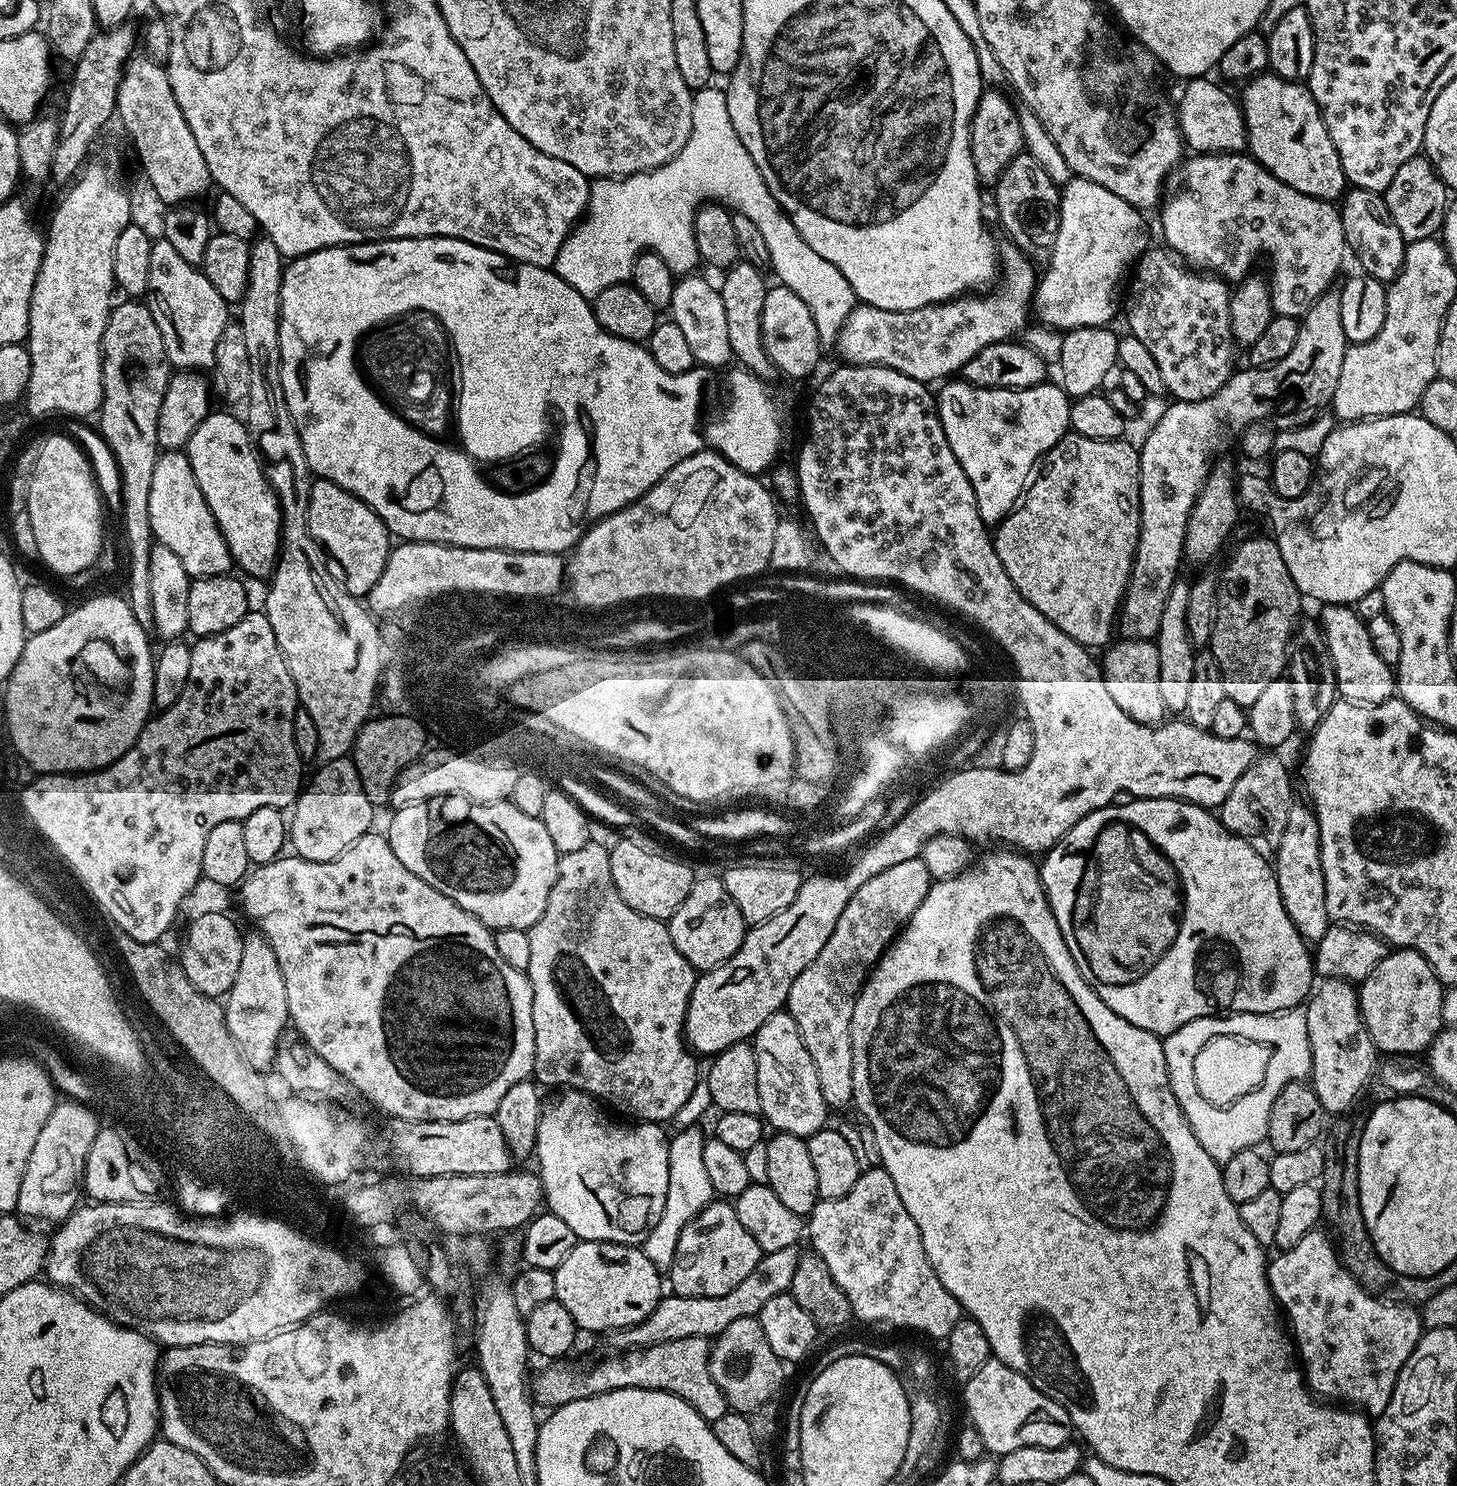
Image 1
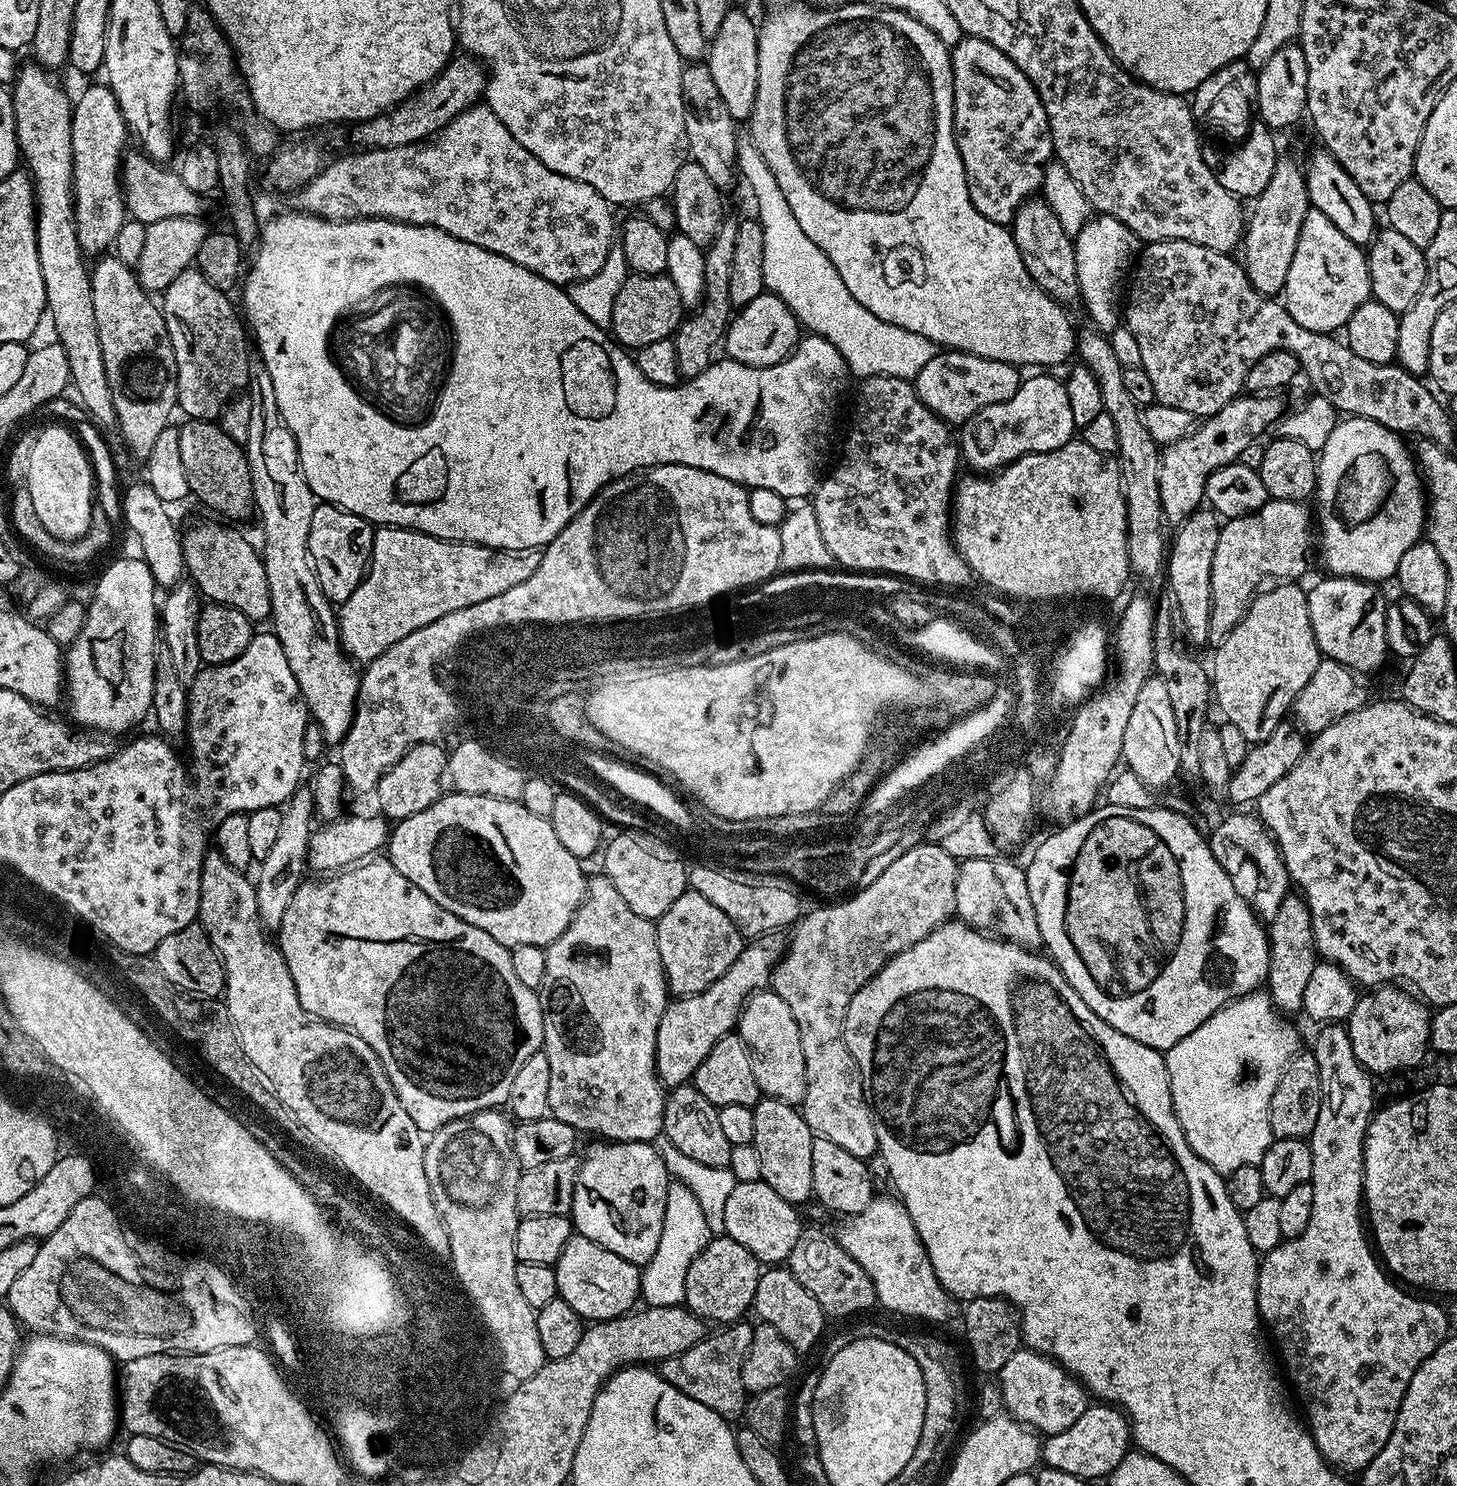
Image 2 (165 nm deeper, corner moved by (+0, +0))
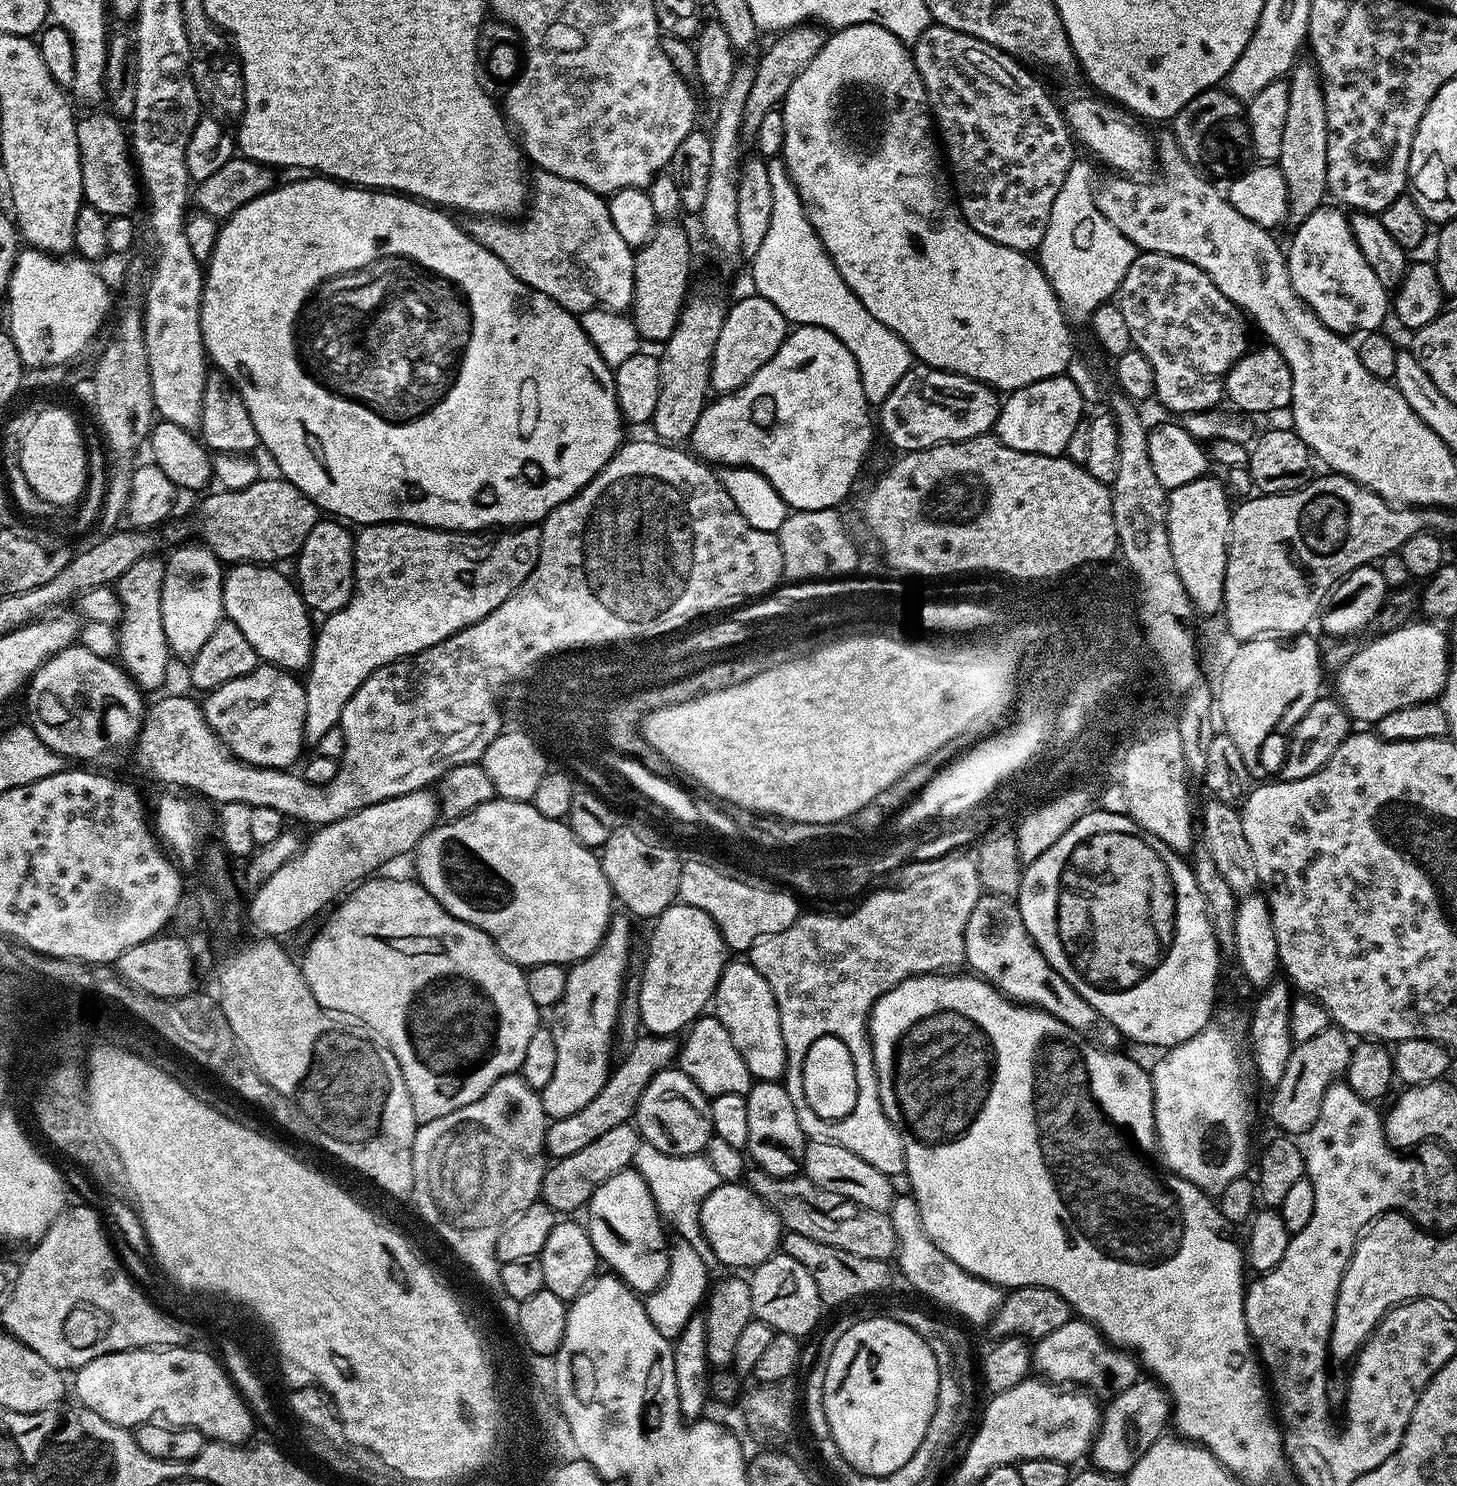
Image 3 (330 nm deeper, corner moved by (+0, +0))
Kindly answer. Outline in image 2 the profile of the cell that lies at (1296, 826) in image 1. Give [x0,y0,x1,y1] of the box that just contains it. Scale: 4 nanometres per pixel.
[1266,894,1318,1013]

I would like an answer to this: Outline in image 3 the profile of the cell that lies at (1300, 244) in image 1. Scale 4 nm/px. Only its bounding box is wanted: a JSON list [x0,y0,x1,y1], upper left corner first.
[1286,206,1389,334]

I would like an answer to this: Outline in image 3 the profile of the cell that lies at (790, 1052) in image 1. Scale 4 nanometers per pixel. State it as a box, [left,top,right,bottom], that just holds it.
[714,959,786,1081]

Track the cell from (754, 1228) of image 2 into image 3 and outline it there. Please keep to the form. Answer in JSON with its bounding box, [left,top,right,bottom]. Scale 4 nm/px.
[700,1182,782,1270]

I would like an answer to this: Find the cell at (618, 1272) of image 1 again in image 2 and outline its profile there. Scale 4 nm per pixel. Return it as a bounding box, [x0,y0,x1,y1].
[554,1235,641,1322]

